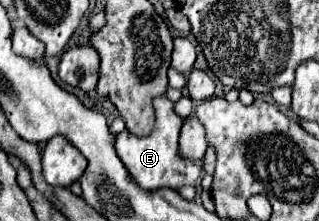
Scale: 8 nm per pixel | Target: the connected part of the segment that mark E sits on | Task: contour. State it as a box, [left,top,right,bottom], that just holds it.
[114,95,204,191]

